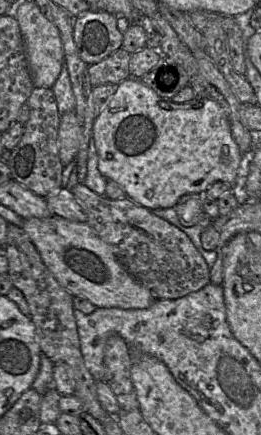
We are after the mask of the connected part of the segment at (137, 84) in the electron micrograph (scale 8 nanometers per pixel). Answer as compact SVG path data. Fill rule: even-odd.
M129 77L118 85L108 106L95 118L93 140L98 153L98 169L107 179L117 182L128 198L150 210L173 208L187 194L204 194L215 182L234 184L239 192L244 157L232 137L229 121L221 106L211 98L177 104L161 99L140 79ZM222 147L229 148L229 164L222 163Z

